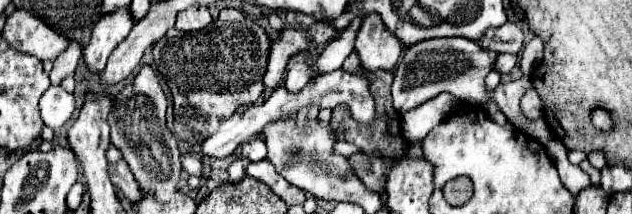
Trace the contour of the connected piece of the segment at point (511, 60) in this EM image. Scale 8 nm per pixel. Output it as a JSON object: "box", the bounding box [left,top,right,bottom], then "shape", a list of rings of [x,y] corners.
{"box":[494,53,518,73],"shape":[[[502,53],[502,55],[498,55],[494,69],[496,69],[496,71],[498,71],[498,69],[502,69],[502,73],[510,73],[516,65],[518,65],[518,55]]]}

